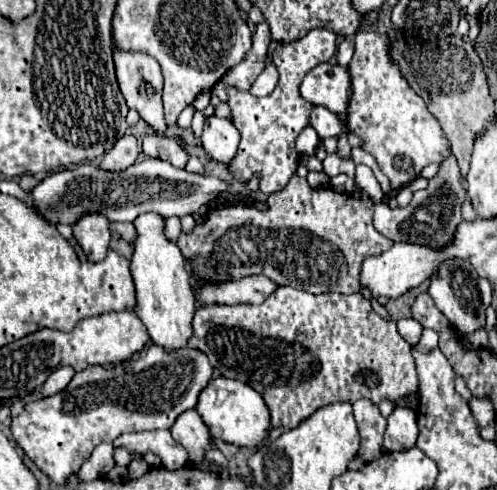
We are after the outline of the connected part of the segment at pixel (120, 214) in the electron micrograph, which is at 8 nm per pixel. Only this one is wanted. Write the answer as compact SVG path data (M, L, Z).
M144 158L138 164L122 172L104 172L98 166L82 164L70 170L56 172L44 178L34 190L36 210L50 222L74 224L86 212L100 212L114 222L134 222L138 214L156 212L164 218L184 216L196 212L200 206L216 200L216 196L228 192L228 184L220 178L206 174L190 174L186 170L174 168L170 162L158 158Z

